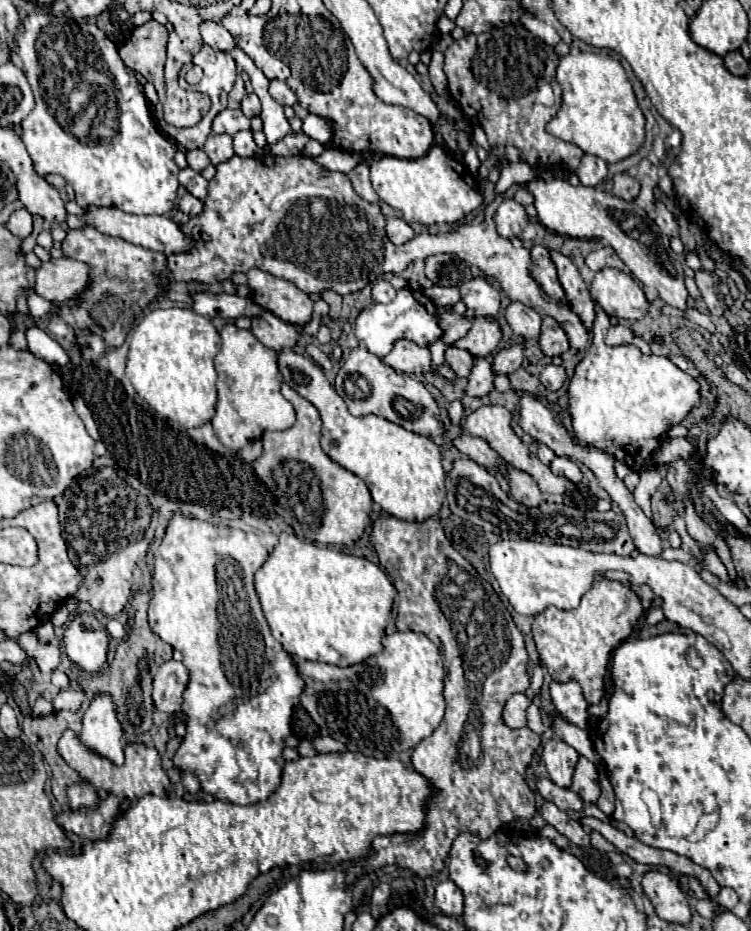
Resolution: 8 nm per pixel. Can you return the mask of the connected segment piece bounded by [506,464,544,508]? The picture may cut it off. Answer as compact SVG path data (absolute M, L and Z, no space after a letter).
M508 464L506 480L508 480L508 486L510 486L510 496L516 498L520 504L534 508L540 502L544 502L544 496L542 496L538 484L534 482L534 478L530 474Z

